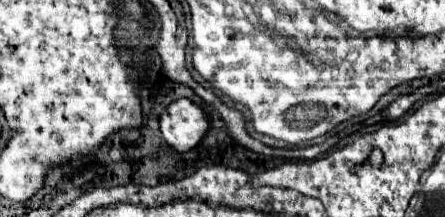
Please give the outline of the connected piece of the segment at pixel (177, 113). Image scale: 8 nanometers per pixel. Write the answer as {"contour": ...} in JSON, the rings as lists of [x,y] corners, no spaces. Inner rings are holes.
{"contour":[[[179,98],[167,106],[159,118],[163,140],[177,152],[195,148],[209,130],[209,116],[189,98]]]}

